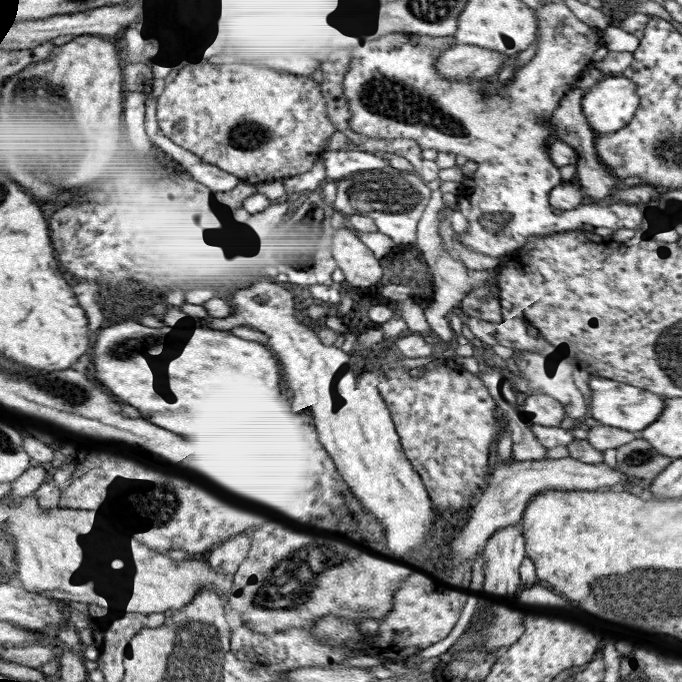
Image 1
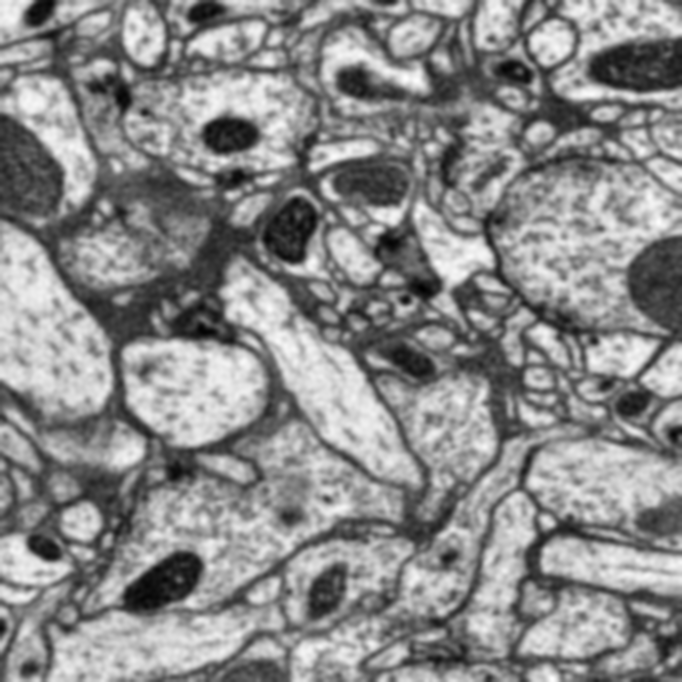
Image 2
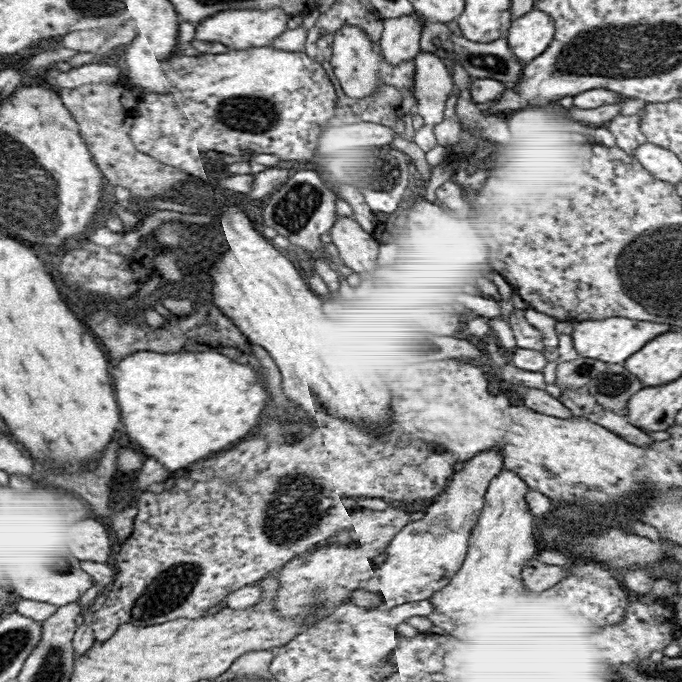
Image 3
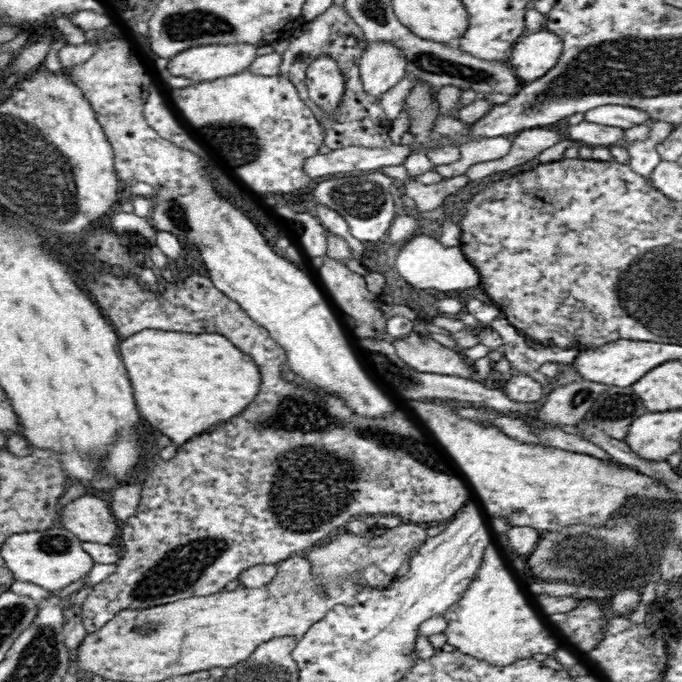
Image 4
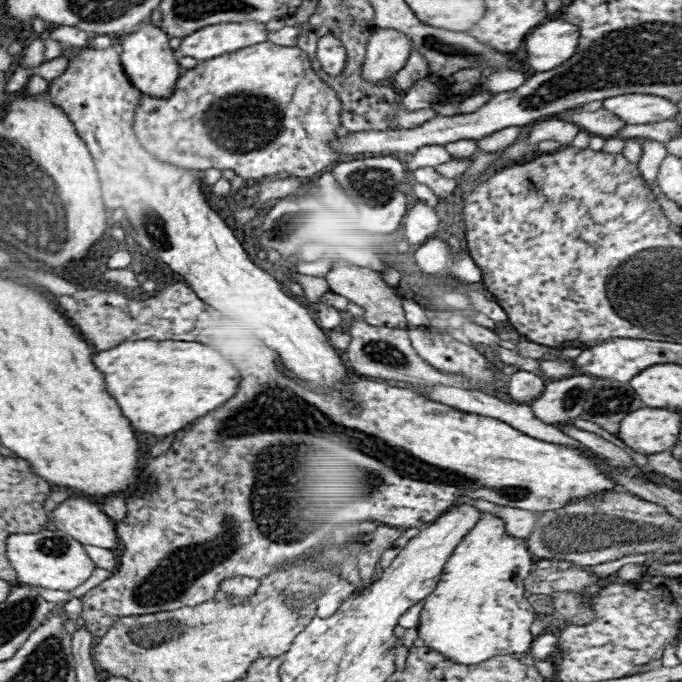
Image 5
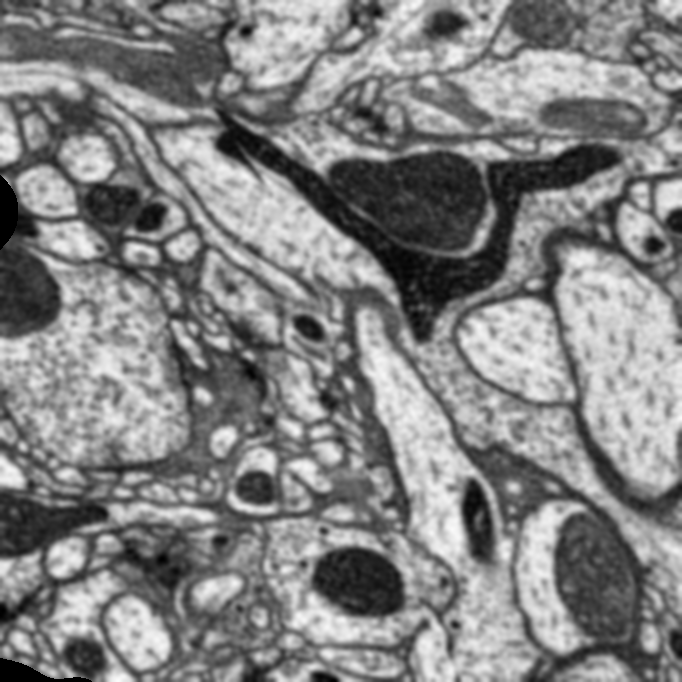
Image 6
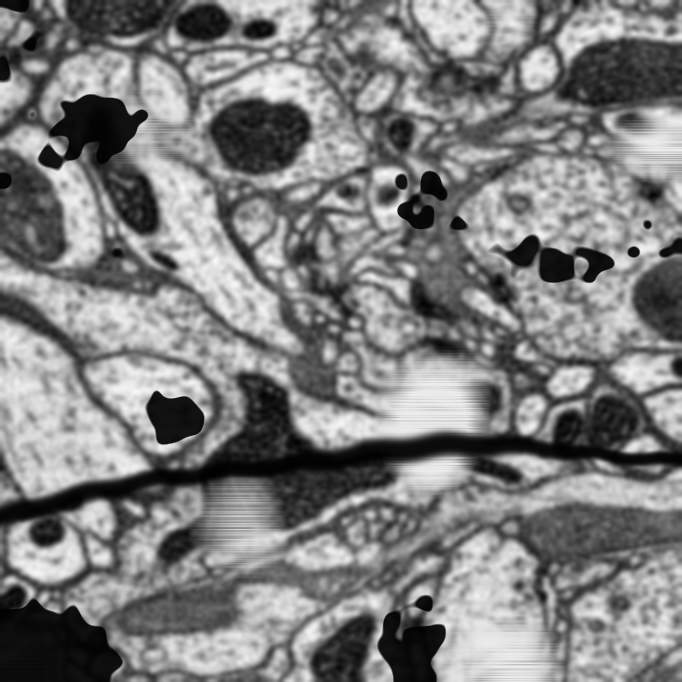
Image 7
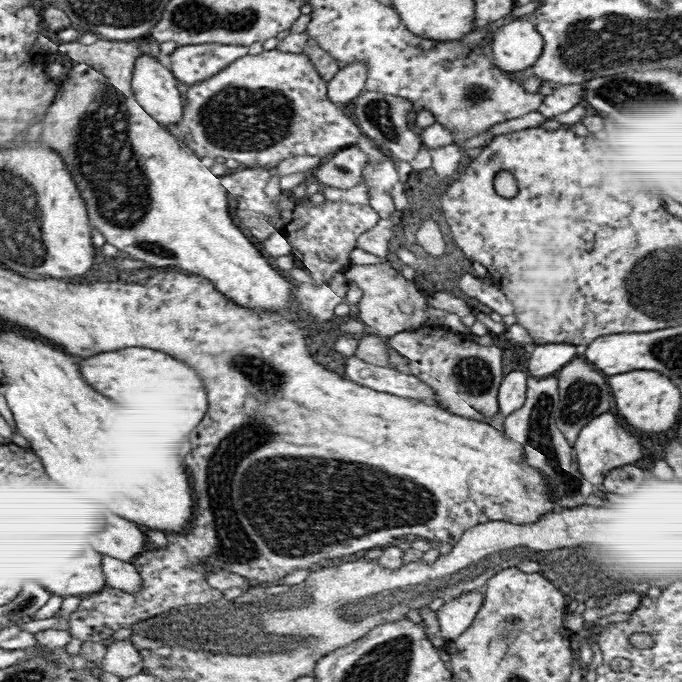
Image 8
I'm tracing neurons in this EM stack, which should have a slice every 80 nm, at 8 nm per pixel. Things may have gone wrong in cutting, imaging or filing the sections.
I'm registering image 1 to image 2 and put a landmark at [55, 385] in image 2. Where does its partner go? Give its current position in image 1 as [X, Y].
[20, 347]

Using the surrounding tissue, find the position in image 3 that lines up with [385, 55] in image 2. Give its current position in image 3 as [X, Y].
[385, 47]

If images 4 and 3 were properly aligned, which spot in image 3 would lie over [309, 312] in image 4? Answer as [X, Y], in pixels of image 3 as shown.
[293, 299]

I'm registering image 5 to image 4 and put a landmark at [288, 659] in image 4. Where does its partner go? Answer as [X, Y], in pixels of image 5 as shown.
[273, 676]

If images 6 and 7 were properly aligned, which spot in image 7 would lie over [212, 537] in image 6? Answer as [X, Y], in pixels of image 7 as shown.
[409, 131]

